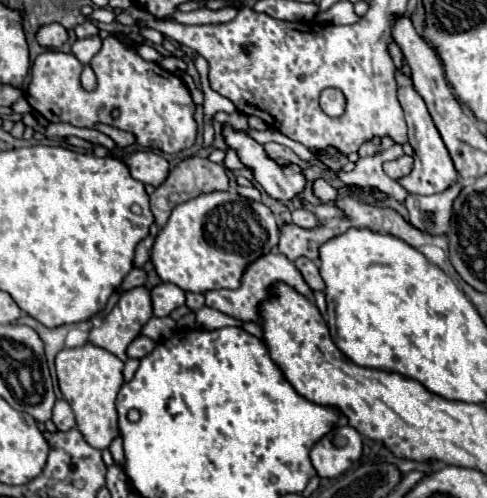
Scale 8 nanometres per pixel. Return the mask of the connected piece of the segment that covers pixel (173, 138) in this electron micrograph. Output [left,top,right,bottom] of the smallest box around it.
[26,36,196,154]

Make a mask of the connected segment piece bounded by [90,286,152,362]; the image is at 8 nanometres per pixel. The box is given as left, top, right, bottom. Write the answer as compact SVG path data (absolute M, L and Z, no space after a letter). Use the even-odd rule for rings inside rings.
M140 286L140 288L132 288L126 294L120 296L118 304L112 308L112 312L104 318L104 324L100 328L92 328L90 332L90 342L116 354L122 362L128 360L126 356L126 348L128 344L140 334L142 326L152 318L152 300L148 300L148 288Z

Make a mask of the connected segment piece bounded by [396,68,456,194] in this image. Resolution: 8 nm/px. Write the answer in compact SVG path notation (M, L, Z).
M400 68L396 70L396 84L398 84L398 102L406 114L406 124L408 124L408 138L410 138L410 146L414 150L412 158L414 158L414 166L412 172L408 176L402 176L398 180L398 184L402 188L406 188L410 194L436 194L446 190L454 180L456 180L456 168L450 160L450 154L432 122L432 116L422 100L422 96L412 88L412 78L408 74L404 74Z

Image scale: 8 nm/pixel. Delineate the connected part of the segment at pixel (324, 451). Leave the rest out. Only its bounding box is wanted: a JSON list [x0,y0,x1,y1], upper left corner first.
[310,426,362,478]

